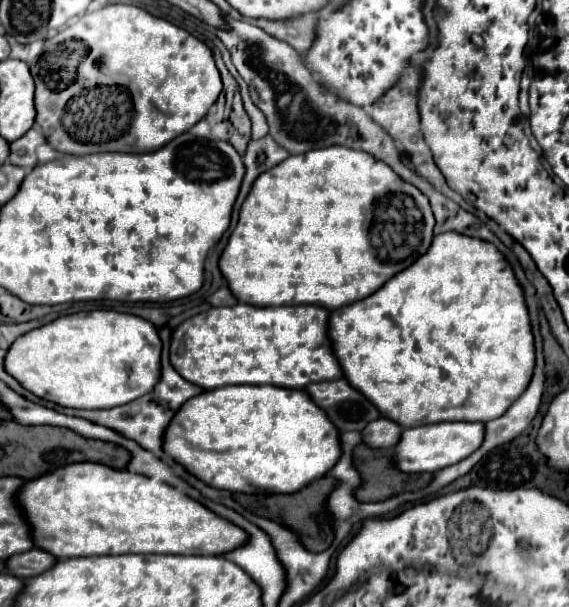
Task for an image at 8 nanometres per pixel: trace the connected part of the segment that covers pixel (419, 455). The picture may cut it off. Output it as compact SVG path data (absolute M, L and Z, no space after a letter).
M440 422L418 428L406 428L396 446L394 462L404 472L436 472L464 460L466 456L476 452L482 442L484 442L482 422Z

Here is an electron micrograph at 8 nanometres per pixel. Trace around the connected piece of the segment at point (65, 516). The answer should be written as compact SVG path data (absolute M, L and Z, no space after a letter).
M80 462L80 464L68 464L64 468L54 470L52 474L44 474L40 478L30 480L18 494L20 506L24 508L24 514L28 514L28 520L32 522L32 536L36 540L36 546L54 554L56 558L72 558L72 556L100 556L100 554L196 554L196 556L222 556L232 552L234 548L240 548L248 542L248 534L246 530L242 530L240 526L232 524L230 520L214 514L212 510L208 510L206 506L202 506L200 502L192 500L190 496L182 494L178 488L156 480L156 478L148 478L144 474L134 474L130 470L116 470L112 466L104 466L104 464L96 464L96 462Z

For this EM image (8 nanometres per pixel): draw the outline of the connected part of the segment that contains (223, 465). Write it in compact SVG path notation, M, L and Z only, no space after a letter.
M226 386L220 390L212 390L212 392L202 392L196 398L190 398L176 414L176 418L172 418L172 422L166 428L164 434L164 450L176 460L180 462L188 472L192 472L194 476L198 476L202 482L220 488L220 490L232 490L232 492L276 492L276 494L292 494L298 492L302 488L306 488L308 484L312 484L314 480L322 478L324 474L330 472L330 468L340 460L340 432L336 430L336 426L332 426L332 422L328 422L328 414L324 414L324 410L320 410L320 406L316 406L312 402L312 398L308 398L306 390L284 390L278 386Z

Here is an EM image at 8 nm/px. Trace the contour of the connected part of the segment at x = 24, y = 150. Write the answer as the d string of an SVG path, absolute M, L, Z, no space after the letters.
M30 128L22 138L10 144L10 162L20 168L34 168L38 164L36 148L44 142L44 134L38 128Z

